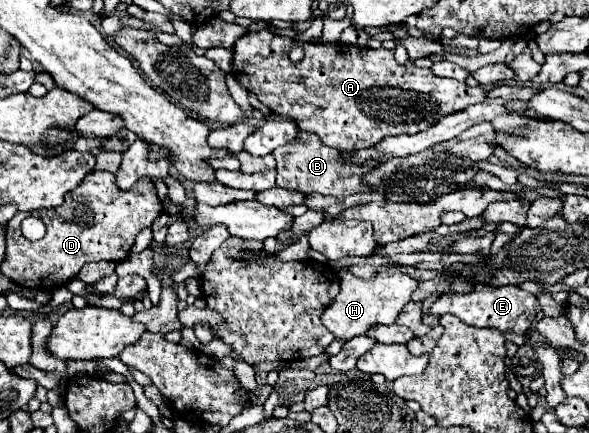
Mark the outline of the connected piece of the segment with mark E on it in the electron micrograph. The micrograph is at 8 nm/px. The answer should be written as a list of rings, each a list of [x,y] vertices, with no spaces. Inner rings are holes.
[[[489,284],[475,288],[469,294],[443,294],[429,308],[429,312],[435,316],[453,314],[475,328],[497,328],[499,332],[511,330],[515,334],[525,334],[539,310],[541,310],[541,306],[539,306],[539,300],[535,294],[525,292],[519,286],[489,286]]]

